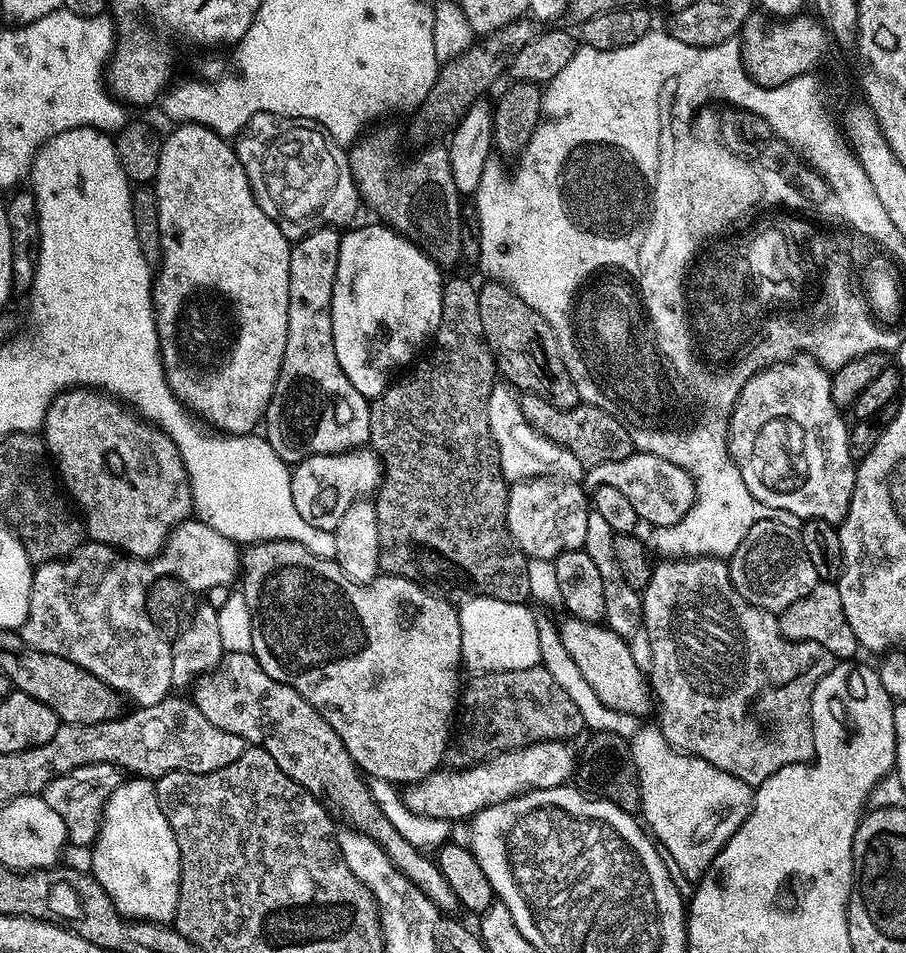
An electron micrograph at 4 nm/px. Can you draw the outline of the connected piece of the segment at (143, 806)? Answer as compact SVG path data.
M125 779L110 794L91 852L91 875L106 890L121 916L165 926L175 921L180 893L180 851L174 830L170 830L170 822L162 814L162 806L158 806L156 785L151 779Z

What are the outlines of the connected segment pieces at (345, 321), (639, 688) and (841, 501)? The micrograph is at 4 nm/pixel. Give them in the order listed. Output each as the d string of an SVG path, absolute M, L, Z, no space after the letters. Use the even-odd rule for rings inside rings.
M375 226L376 228L356 228L351 229L352 236L343 237L340 249L338 250L338 274L334 278L334 290L332 291L332 333L334 334L334 354L338 354L338 366L350 378L354 390L358 394L369 398L375 398L384 392L390 383L392 371L399 364L404 364L408 356L416 352L424 344L424 340L431 341L434 336L434 326L440 322L440 289L442 287L442 272L439 267L433 265L432 261L427 259L423 252L419 251L415 244L408 243L408 237L394 234L392 229L387 226Z
M571 618L565 621L560 628L560 644L568 651L573 666L580 671L579 679L589 684L610 710L634 714L638 718L644 718L651 708L653 711L652 686L645 669L634 662L631 643L625 637L611 632L603 623L587 624Z
M793 358L757 372L736 400L728 423L728 450L738 466L746 490L777 513L788 512L797 521L825 520L837 526L846 518L856 485L856 464L848 455L849 425L830 398L831 375L811 358Z

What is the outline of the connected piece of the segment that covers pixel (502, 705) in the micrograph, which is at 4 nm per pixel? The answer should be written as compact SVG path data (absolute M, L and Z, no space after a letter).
M537 666L535 668L527 668L526 670L502 670L501 672L482 672L471 677L472 681L465 683L462 688L462 695L458 700L458 719L454 724L454 731L448 741L448 748L444 751L443 763L449 769L468 768L472 764L478 764L488 759L489 756L495 756L497 752L509 752L515 748L525 748L527 744L537 744L538 742L546 742L547 740L571 741L571 736L576 736L579 732L585 731L584 719L581 711L574 706L574 701L563 690L563 683L556 681L556 676L550 669L545 666Z

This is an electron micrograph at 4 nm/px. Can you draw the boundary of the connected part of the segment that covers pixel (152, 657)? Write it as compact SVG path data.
M85 543L66 562L49 560L33 571L30 610L19 634L34 650L58 654L102 678L116 692L132 696L133 705L154 706L173 691L172 645L150 622L146 598L154 573L172 571L167 554L149 563L108 544Z

